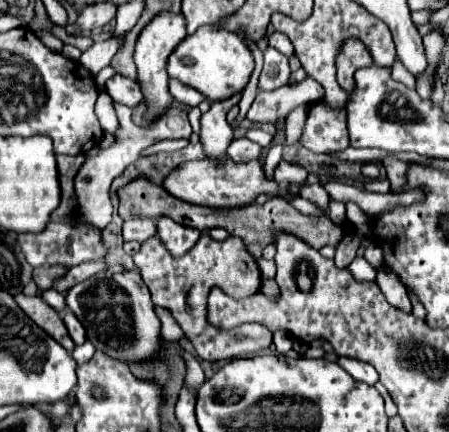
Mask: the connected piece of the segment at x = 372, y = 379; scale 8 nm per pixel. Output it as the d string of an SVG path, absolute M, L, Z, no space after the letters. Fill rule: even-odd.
M339 358L339 366L349 374L353 376L357 382L365 382L369 386L375 385L377 382L377 372L375 368L371 368L369 364L365 362L359 362L355 358Z

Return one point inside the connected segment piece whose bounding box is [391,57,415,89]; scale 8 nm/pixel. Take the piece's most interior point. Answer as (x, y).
(399, 73)

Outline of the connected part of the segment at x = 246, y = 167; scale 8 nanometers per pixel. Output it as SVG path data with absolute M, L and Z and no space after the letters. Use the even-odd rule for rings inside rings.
M229 156L183 162L165 176L163 188L171 196L175 196L183 202L191 202L191 204L199 204L199 206L211 206L211 208L245 206L245 204L251 204L257 194L275 194L275 196L291 198L291 194L287 194L281 184L277 184L273 180L269 182L265 178L259 162L231 162Z

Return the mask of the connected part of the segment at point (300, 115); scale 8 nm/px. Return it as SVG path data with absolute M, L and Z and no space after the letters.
M297 106L289 116L287 116L287 140L285 144L289 146L295 146L301 138L301 132L303 132L303 124L305 124L305 118L307 118L307 106Z

